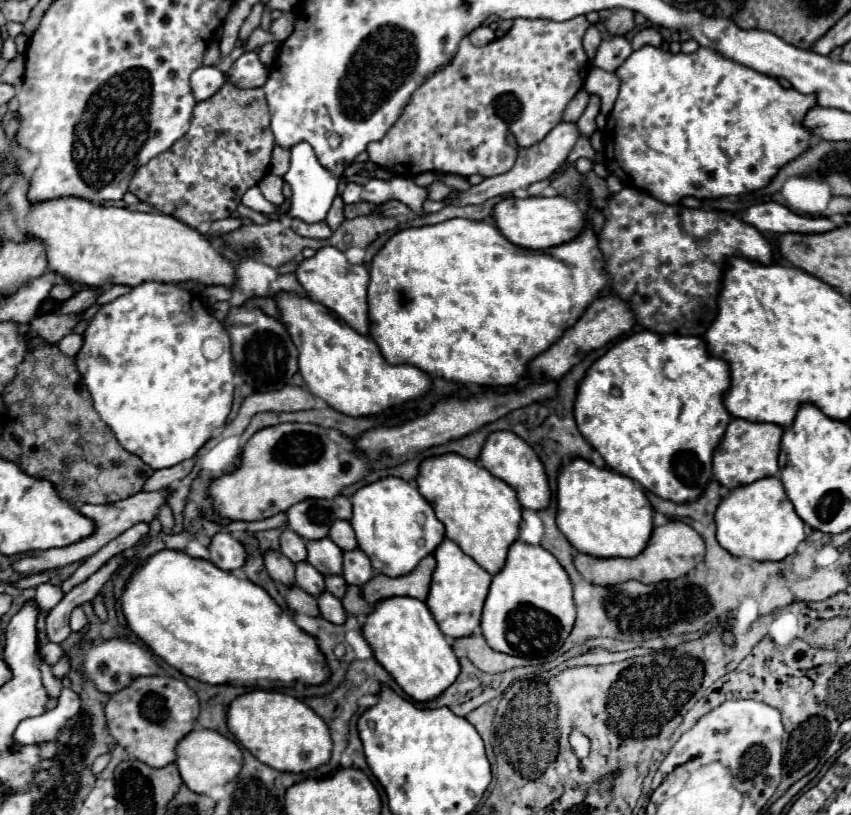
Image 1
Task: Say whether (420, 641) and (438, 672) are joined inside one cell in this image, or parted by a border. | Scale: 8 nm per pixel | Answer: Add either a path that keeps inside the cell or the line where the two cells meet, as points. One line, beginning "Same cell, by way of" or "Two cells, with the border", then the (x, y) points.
Same cell, by way of (435, 672)

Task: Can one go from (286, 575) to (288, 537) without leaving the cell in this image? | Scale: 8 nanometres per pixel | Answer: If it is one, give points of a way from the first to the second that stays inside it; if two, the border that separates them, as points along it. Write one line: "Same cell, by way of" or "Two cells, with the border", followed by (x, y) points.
Two cells, with the border (280, 550), (280, 552), (283, 555), (285, 555), (285, 557), (287, 557), (287, 559), (290, 559), (295, 564)

